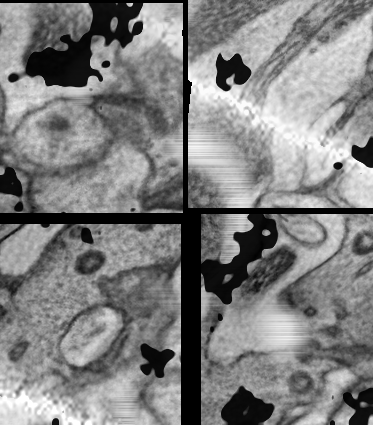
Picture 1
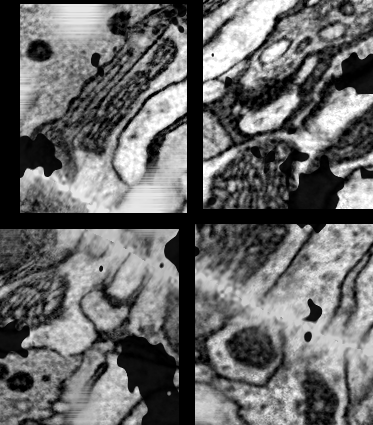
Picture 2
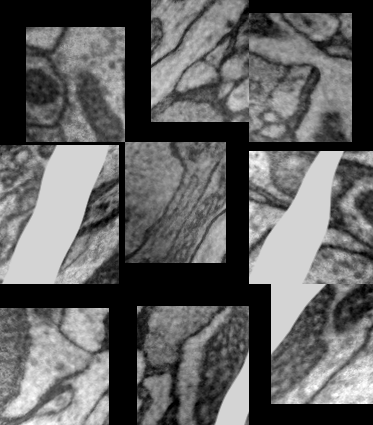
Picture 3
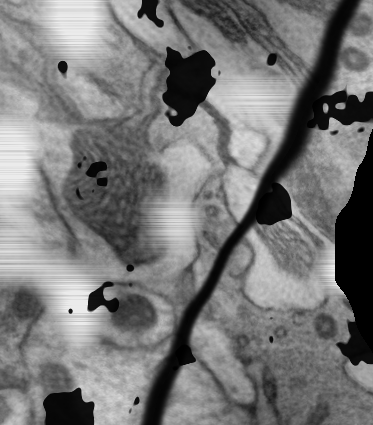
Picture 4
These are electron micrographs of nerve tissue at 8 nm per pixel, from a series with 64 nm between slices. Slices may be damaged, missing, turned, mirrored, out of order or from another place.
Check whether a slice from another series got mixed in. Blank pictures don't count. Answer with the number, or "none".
none

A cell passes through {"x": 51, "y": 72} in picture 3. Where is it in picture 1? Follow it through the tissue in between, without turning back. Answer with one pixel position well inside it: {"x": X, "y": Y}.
{"x": 63, "y": 137}

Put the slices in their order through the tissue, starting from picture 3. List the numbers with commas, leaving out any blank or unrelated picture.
3, 2, 4, 1

